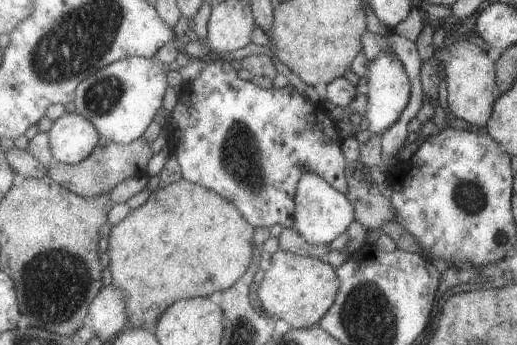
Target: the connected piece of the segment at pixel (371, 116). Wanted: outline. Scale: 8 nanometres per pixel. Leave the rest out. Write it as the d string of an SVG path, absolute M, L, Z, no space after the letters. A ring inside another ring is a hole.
M380 54L367 65L367 109L364 113L369 126L366 128L374 134L381 134L398 119L410 97L410 82L404 66L392 54Z

